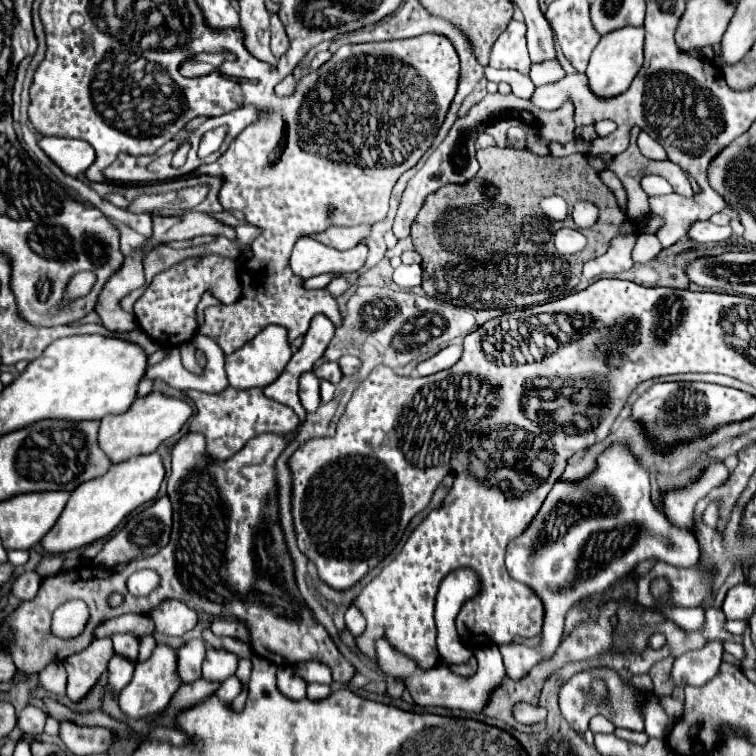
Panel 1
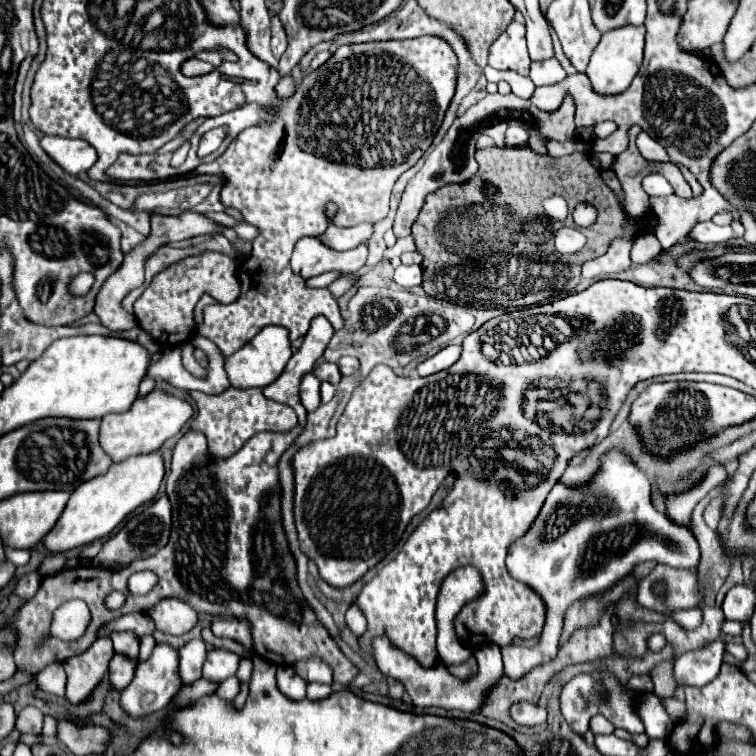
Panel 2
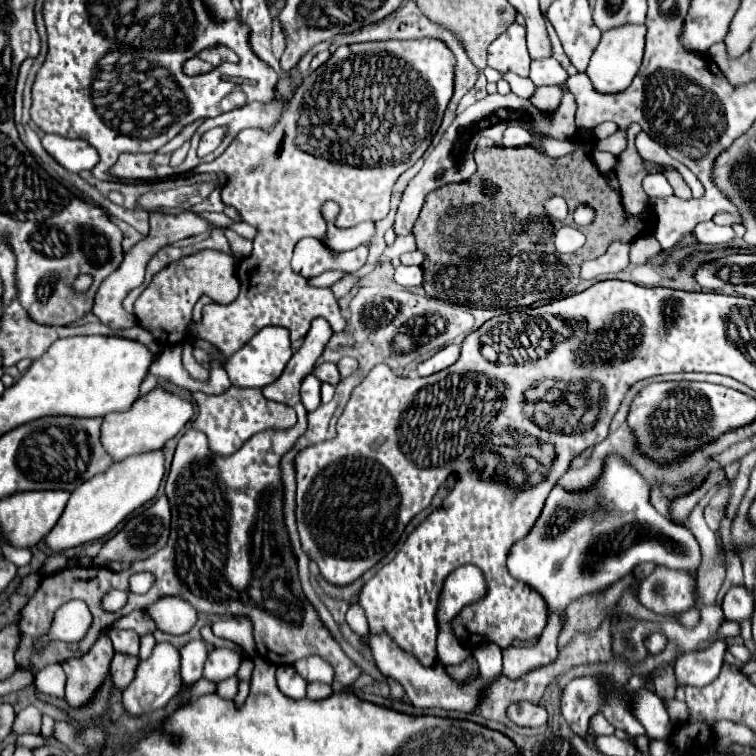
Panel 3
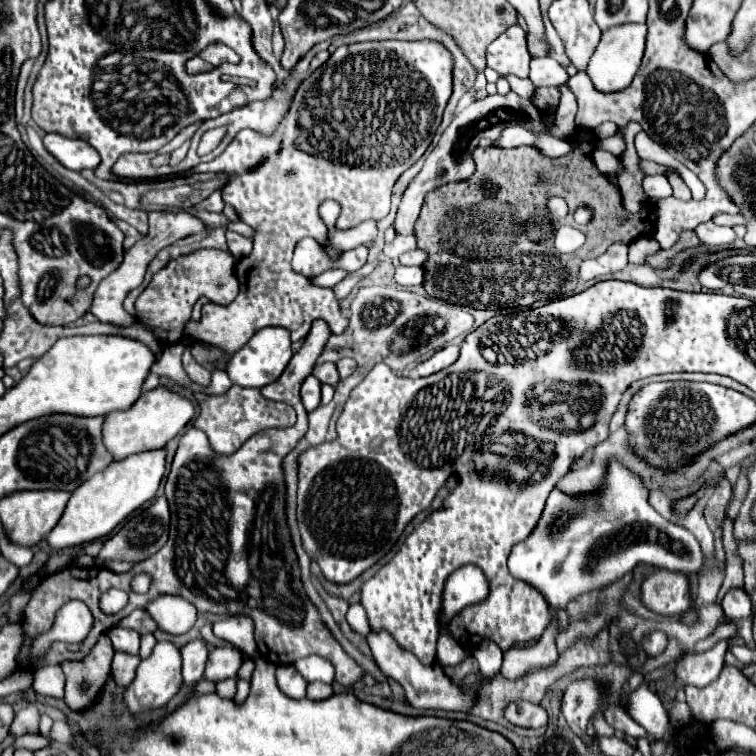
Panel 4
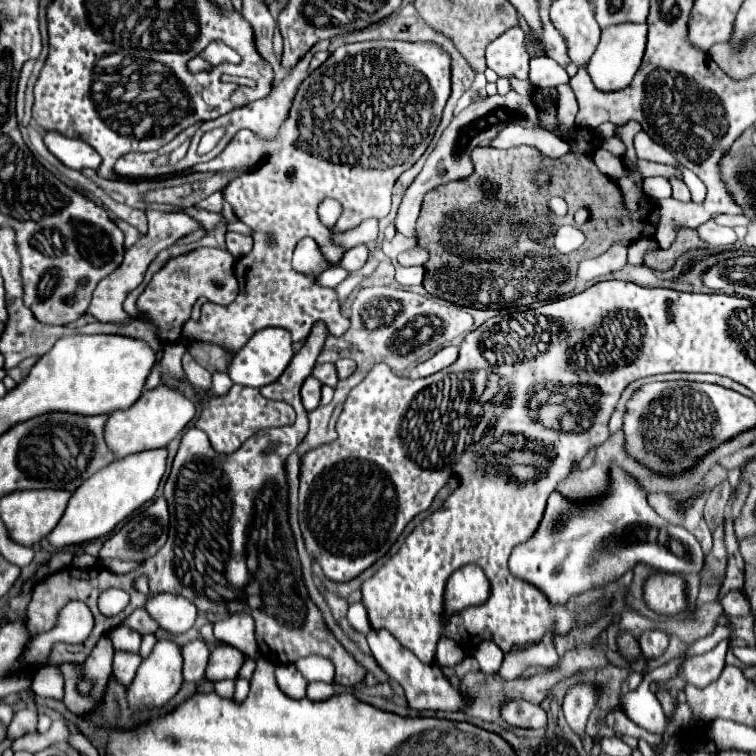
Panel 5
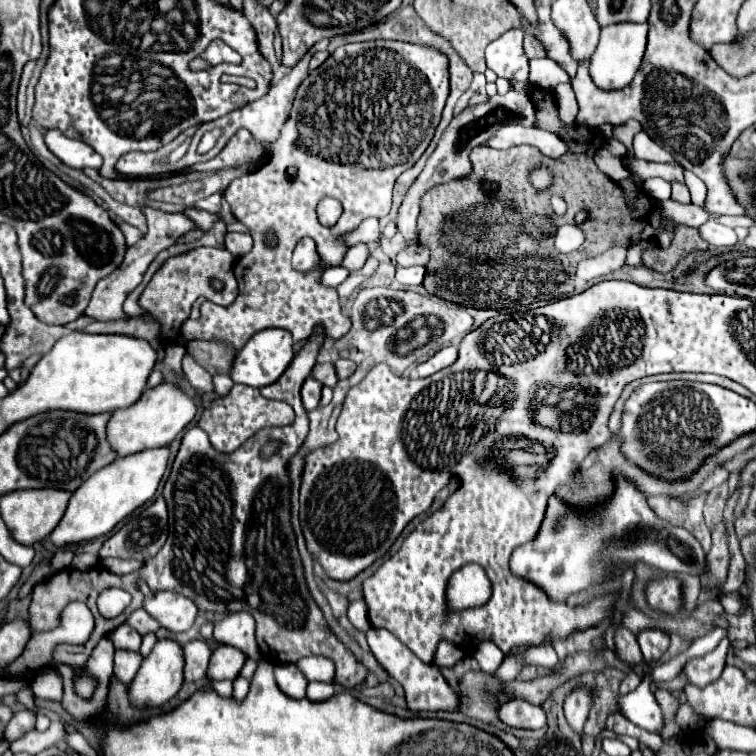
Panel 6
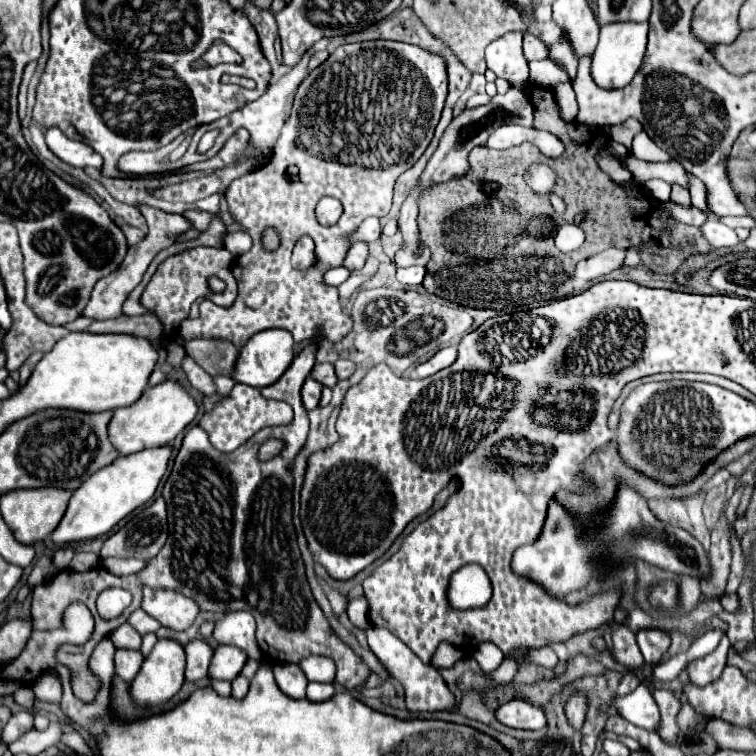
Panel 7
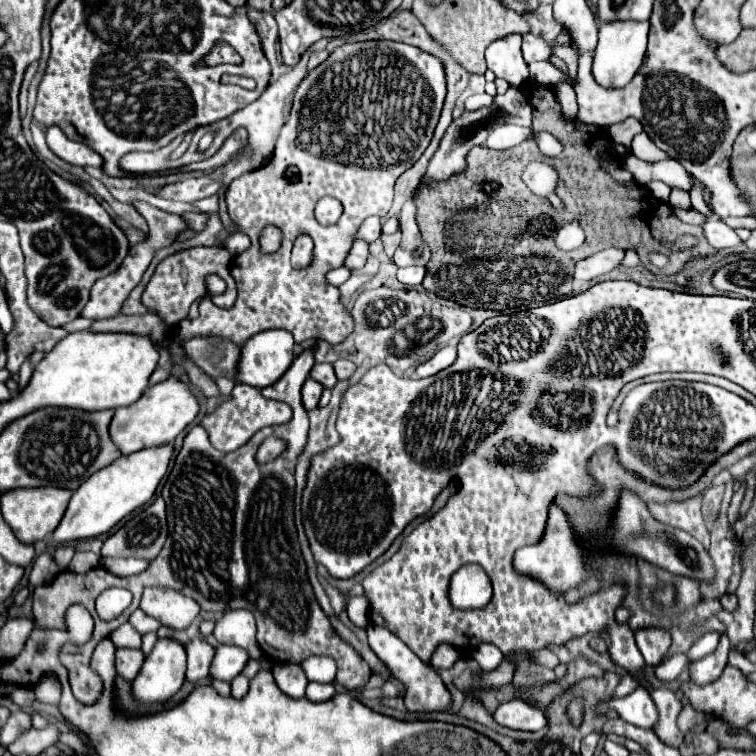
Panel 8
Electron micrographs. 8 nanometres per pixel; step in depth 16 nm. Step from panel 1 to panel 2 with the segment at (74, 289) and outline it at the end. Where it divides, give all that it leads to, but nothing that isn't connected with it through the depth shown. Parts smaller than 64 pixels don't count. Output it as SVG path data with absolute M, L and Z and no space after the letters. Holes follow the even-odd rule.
M80 272L80 274L70 282L68 292L70 292L72 296L84 296L84 294L88 294L88 290L92 288L92 284L94 284L94 274L90 274L90 272Z

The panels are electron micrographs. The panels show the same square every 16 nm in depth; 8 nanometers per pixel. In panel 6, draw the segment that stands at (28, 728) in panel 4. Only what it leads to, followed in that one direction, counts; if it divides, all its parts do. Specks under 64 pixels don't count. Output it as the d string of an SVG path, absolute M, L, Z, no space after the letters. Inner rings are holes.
M26 708L26 710L20 710L20 712L16 712L12 716L4 738L12 742L18 736L22 736L24 732L32 732L32 730L36 730L36 710L34 708Z

